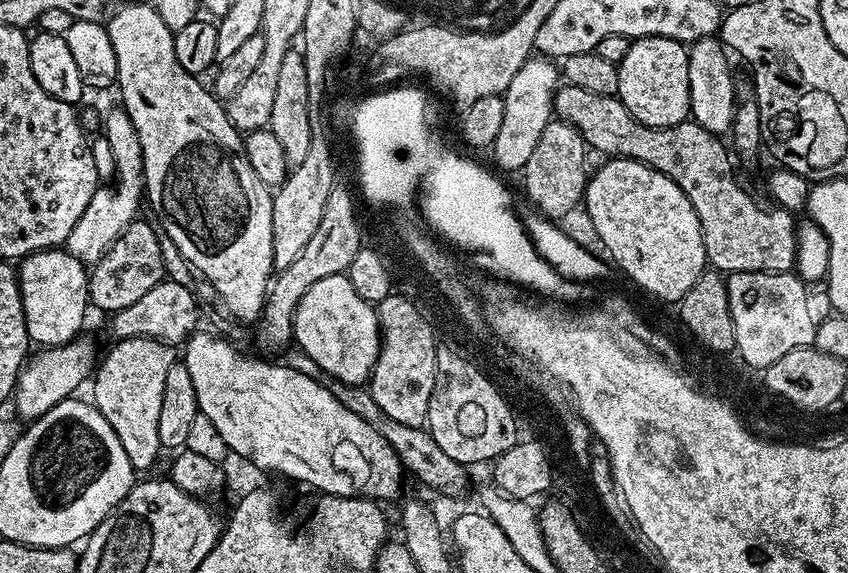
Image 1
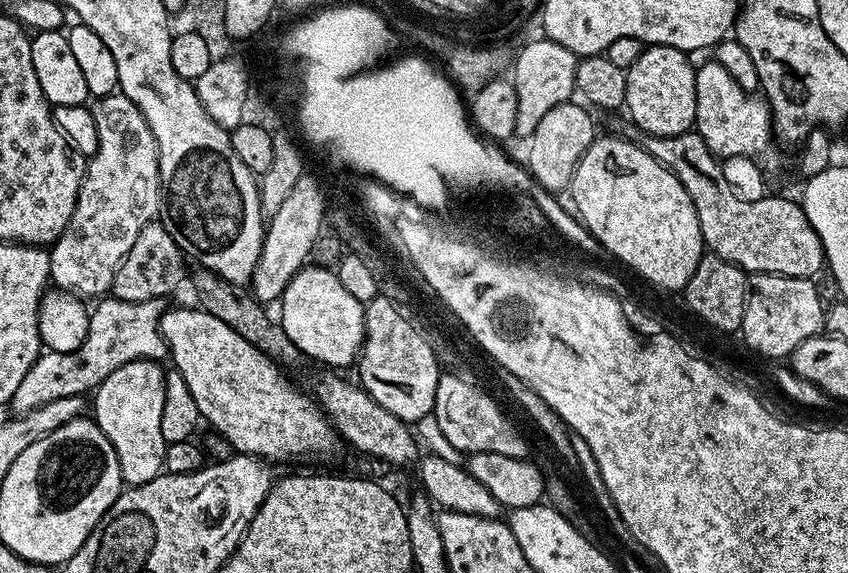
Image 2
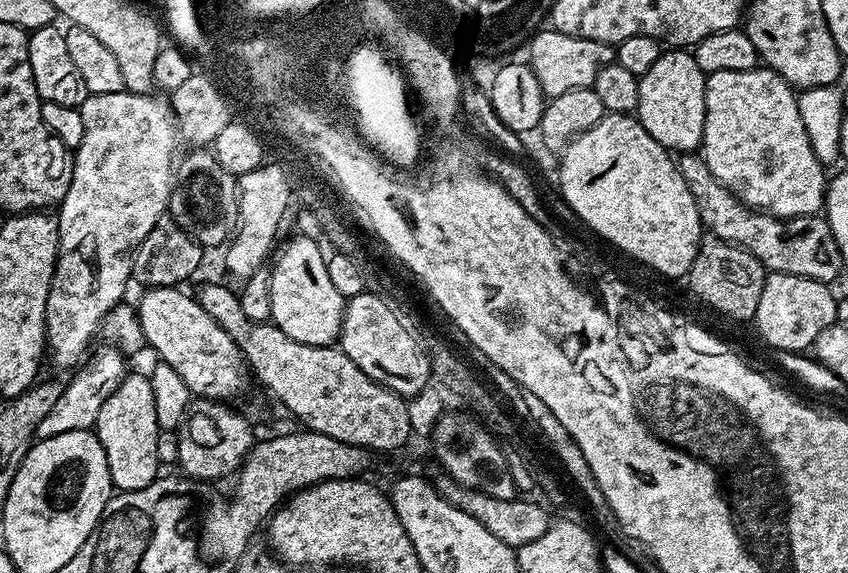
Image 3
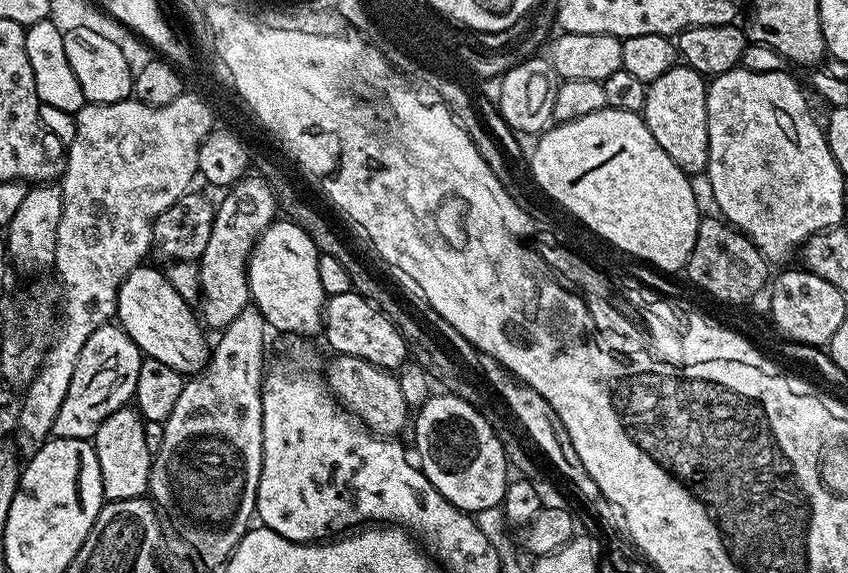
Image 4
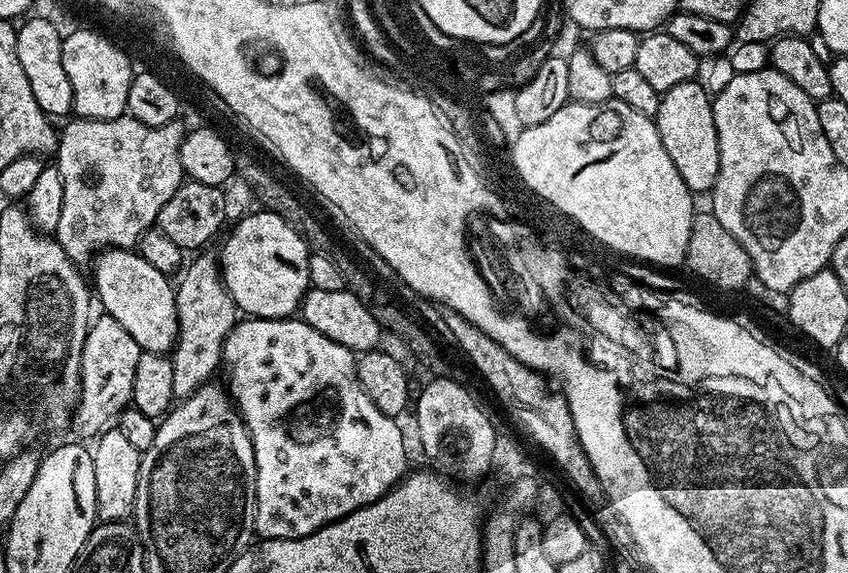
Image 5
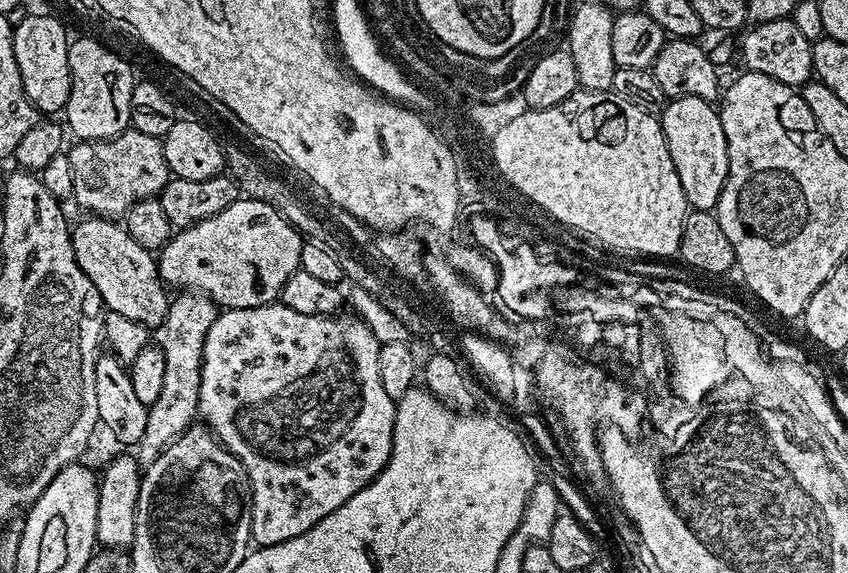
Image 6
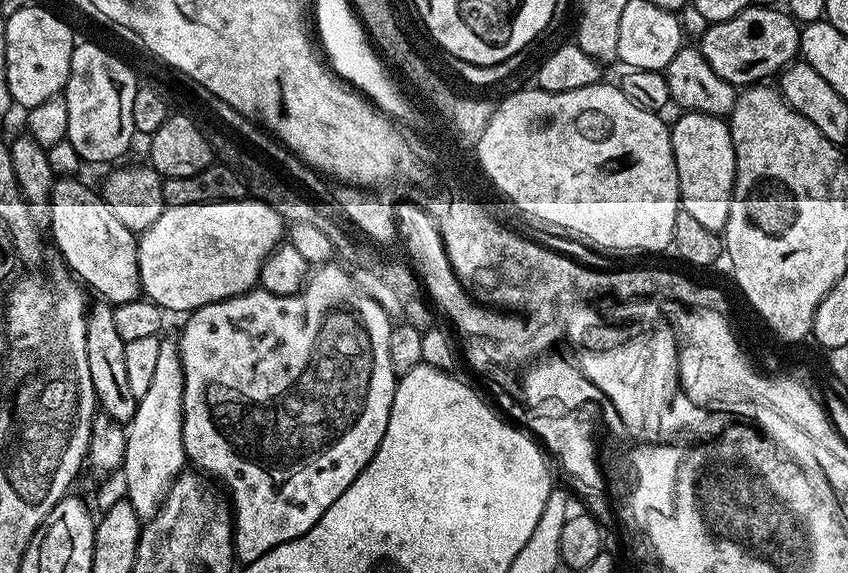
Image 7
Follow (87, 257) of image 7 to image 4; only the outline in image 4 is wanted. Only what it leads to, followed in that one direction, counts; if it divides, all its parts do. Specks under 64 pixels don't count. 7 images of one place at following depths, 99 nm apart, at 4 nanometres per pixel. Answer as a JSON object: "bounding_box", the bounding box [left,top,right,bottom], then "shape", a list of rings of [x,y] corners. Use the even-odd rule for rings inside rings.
{"bounding_box":[115,267,210,374],"shape":[[[148,267],[134,269],[122,282],[116,299],[115,319],[119,327],[139,346],[147,359],[166,362],[166,366],[174,366],[174,370],[182,374],[203,372],[208,365],[210,340],[208,344],[204,337],[205,329],[193,305],[187,304],[182,294],[170,286],[167,275],[161,269],[159,272],[156,268]]]}

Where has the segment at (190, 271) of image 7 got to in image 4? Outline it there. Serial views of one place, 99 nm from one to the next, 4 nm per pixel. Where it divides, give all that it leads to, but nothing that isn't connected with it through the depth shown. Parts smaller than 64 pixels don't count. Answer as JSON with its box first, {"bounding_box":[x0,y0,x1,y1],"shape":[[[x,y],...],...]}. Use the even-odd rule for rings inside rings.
{"bounding_box":[248,218,326,338],"shape":[[[289,218],[277,219],[272,225],[265,230],[258,239],[256,239],[256,245],[252,248],[252,253],[248,259],[248,294],[251,303],[255,304],[258,311],[264,315],[264,320],[268,323],[269,329],[275,330],[277,328],[280,332],[293,332],[293,337],[296,338],[312,338],[312,336],[321,331],[322,325],[324,323],[324,306],[326,303],[326,297],[324,291],[322,290],[322,282],[318,279],[318,258],[320,257],[320,252],[317,251],[314,242],[311,240],[310,234],[302,228],[302,226],[295,223],[295,221]]]}

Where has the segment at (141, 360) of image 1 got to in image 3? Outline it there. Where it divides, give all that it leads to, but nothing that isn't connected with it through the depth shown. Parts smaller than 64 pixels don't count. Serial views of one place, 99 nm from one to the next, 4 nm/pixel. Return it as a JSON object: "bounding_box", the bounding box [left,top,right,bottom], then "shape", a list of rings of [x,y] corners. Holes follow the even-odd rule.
{"bounding_box":[94,375,162,492],"shape":[[[125,375],[118,390],[102,403],[94,431],[102,442],[102,450],[106,450],[113,489],[133,492],[158,479],[162,468],[158,458],[158,438],[162,429],[158,426],[158,414],[154,414],[154,390],[147,375]]]}

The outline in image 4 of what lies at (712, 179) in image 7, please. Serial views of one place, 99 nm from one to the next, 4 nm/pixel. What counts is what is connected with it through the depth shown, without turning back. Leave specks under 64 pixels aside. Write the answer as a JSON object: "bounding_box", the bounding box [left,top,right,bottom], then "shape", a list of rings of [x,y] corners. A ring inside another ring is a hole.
{"bounding_box":[642,62,708,174],"shape":[[[684,62],[666,70],[662,78],[648,85],[646,106],[642,113],[646,126],[650,134],[654,134],[654,142],[658,142],[658,146],[674,158],[677,166],[689,174],[703,173],[708,166],[707,97],[705,77]]]}

